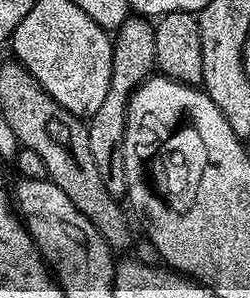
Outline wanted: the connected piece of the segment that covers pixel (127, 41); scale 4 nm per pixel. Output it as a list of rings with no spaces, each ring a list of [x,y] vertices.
[[[128,17],[113,35],[111,49],[111,80],[109,93],[105,101],[101,101],[101,109],[97,109],[89,117],[87,136],[89,137],[89,153],[93,153],[93,165],[97,165],[97,173],[101,173],[101,181],[105,181],[106,191],[113,197],[126,194],[127,174],[123,160],[123,142],[127,136],[127,117],[129,100],[146,79],[151,78],[156,70],[155,29],[152,20]]]

